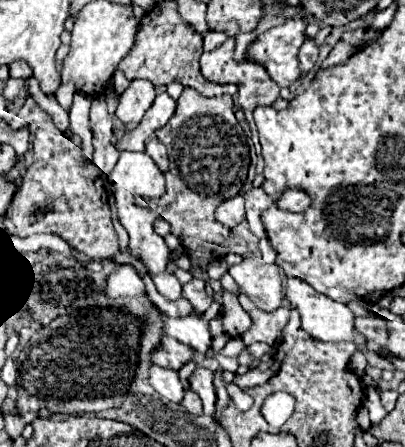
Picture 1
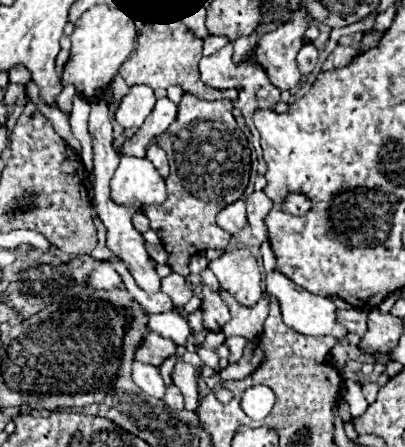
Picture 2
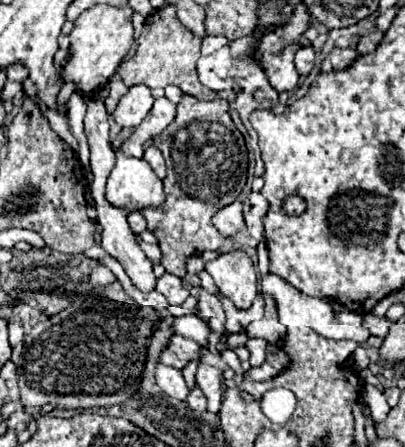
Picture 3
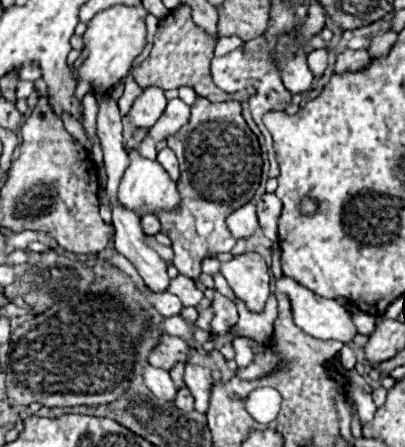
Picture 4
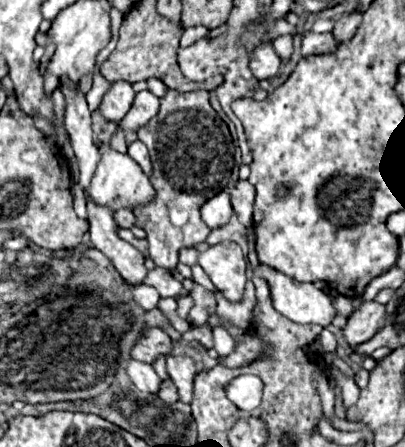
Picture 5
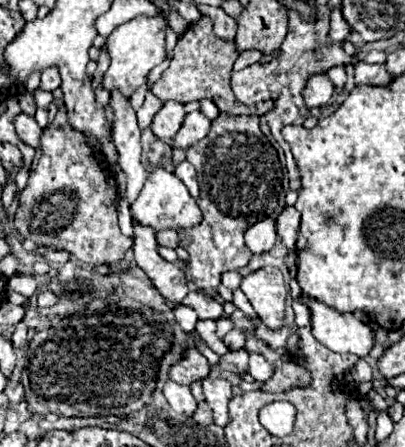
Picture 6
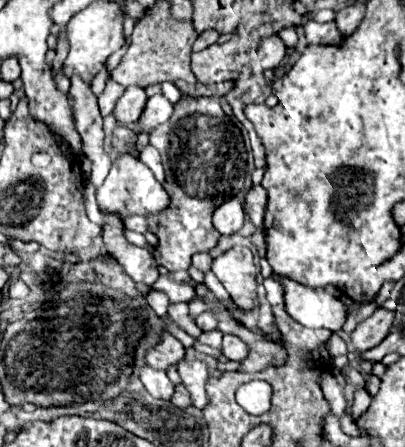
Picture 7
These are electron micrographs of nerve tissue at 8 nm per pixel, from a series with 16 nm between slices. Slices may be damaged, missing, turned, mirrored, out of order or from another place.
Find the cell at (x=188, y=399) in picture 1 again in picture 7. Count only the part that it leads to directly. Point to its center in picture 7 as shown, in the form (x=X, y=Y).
(x=183, y=399)

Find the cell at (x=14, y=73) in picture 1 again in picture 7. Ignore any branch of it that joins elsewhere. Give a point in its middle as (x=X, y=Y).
(x=11, y=71)

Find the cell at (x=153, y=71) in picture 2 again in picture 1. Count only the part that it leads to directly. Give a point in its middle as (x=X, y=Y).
(x=168, y=49)

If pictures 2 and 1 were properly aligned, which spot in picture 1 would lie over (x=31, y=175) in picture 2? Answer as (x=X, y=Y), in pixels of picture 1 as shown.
(x=52, y=179)

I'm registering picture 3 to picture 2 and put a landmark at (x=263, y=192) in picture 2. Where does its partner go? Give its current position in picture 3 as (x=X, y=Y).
(x=260, y=193)

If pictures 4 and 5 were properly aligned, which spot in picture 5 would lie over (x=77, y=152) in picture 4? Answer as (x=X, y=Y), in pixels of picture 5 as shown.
(x=48, y=149)

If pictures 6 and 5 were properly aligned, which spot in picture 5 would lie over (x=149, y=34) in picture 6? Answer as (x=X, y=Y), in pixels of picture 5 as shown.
(x=94, y=16)

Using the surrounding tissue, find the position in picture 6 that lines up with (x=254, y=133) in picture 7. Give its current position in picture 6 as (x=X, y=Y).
(x=291, y=155)

